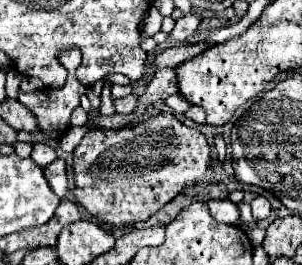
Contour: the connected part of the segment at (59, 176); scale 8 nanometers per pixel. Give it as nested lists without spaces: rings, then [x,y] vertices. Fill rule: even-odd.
[[[55,160],[53,164],[49,164],[45,168],[45,174],[47,174],[47,180],[49,180],[49,186],[53,188],[53,192],[59,196],[59,198],[65,198],[67,194],[67,164],[65,160]]]

